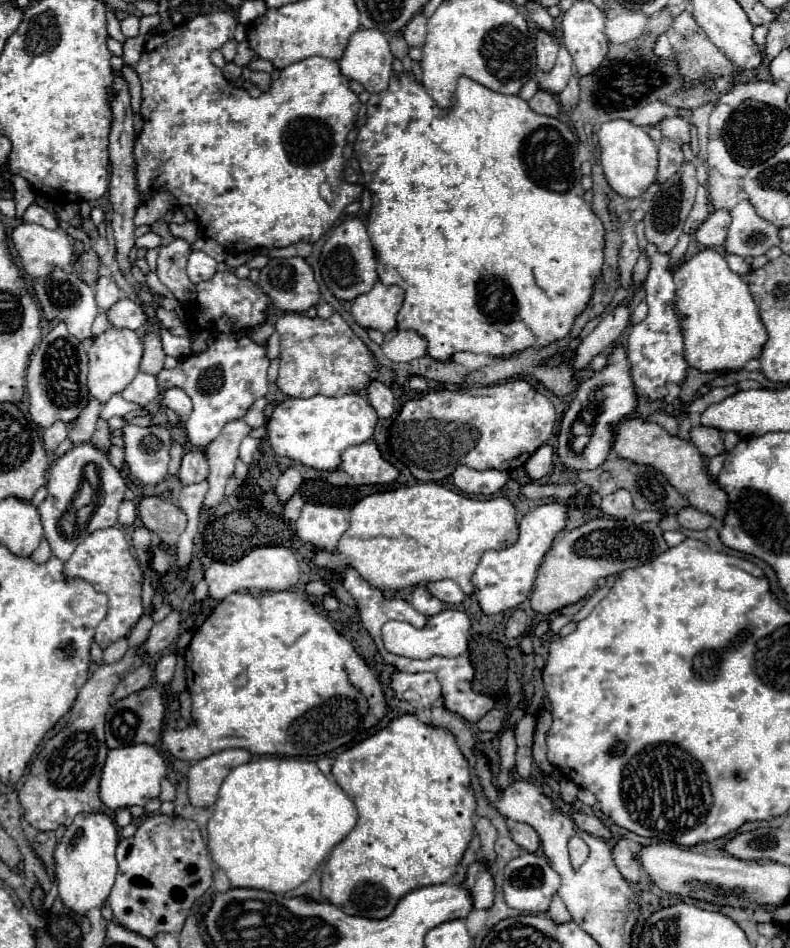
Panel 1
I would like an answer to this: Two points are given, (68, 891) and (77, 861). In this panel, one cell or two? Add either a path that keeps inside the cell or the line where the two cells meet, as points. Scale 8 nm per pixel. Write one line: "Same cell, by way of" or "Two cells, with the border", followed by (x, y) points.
Same cell, by way of (70, 876)

